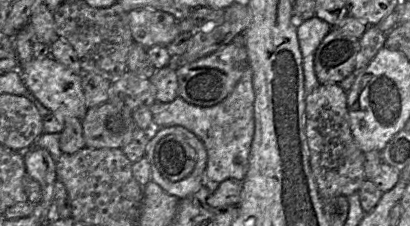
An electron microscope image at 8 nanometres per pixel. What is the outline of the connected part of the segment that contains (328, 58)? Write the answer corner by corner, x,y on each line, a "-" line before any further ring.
332,28
314,54
314,71
320,84
339,84
356,70
359,38

